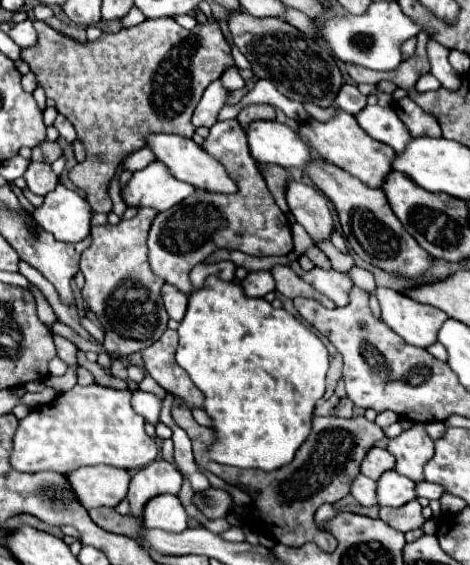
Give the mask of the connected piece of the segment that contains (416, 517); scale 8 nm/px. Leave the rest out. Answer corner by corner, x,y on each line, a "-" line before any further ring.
411,500
399,508
391,508
385,506
381,508
381,516
383,522
387,522
389,526
401,530
401,532
409,532
415,528
421,528
421,524
425,522
423,514
421,514
421,504
417,500

